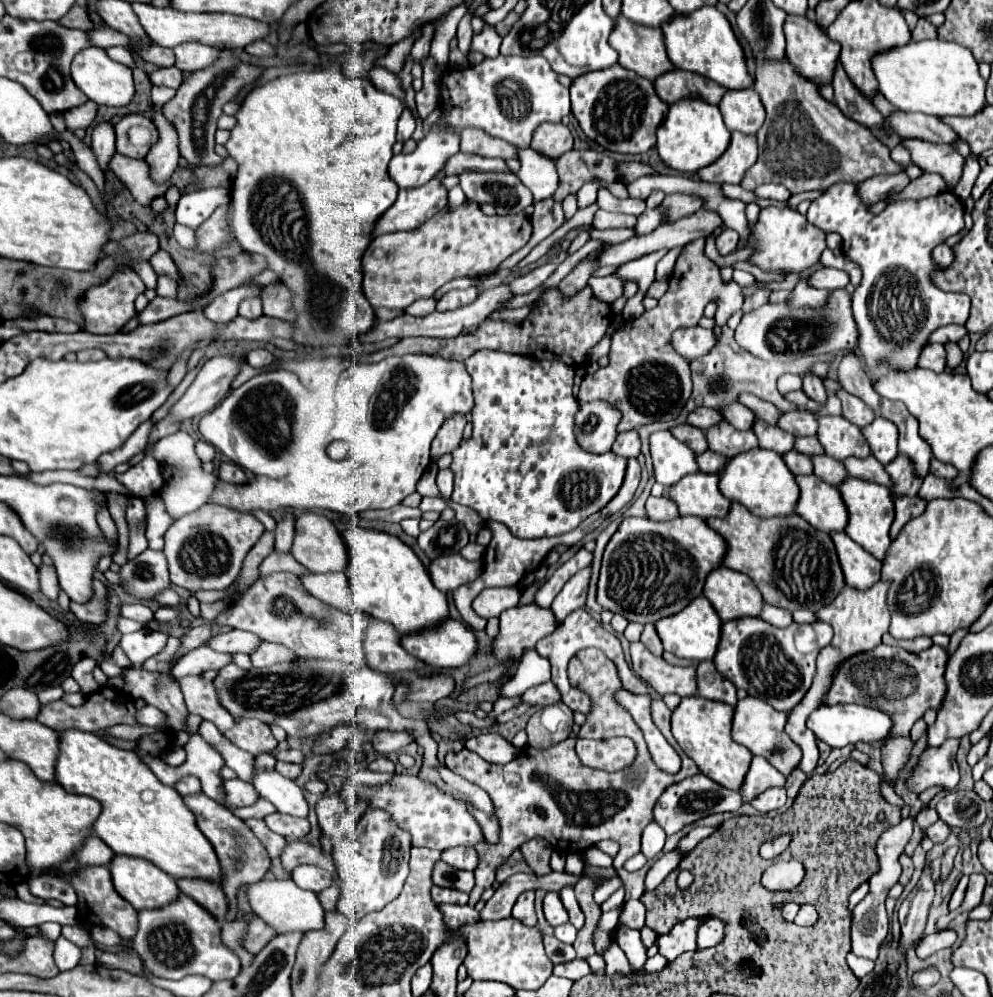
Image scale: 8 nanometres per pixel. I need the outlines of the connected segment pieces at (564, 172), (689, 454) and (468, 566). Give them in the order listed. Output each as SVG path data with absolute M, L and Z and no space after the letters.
M570 151L566 153L564 157L558 159L556 163L556 169L558 169L558 175L560 175L560 187L558 191L554 193L554 201L564 201L566 195L576 195L578 189L586 183L586 181L606 181L606 183L614 183L618 179L618 171L616 171L616 165L618 161L614 161L612 157L604 155L604 153L596 153L596 151Z
M656 431L650 435L650 453L654 463L654 477L664 487L670 487L684 475L698 471L694 451L682 445L670 431Z
M462 555L438 557L430 563L430 577L434 577L436 589L444 593L478 579L482 571L484 571L482 561L468 561Z

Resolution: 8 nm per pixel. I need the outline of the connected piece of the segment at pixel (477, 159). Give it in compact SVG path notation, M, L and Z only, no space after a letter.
M458 153L454 155L446 167L444 173L446 175L460 175L464 171L496 171L496 173L508 173L508 165L504 159L500 157L480 157L480 155L466 155L466 153Z

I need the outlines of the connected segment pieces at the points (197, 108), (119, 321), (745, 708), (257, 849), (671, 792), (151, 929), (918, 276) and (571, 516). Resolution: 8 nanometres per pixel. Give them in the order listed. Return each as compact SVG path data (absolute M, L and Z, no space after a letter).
M230 49L220 51L218 59L204 67L194 71L178 89L176 97L164 105L164 117L176 127L180 137L180 155L188 161L190 167L198 165L218 165L222 157L214 153L214 133L216 133L216 121L222 115L222 105L228 101L234 101L240 89L256 81L264 73L264 67L252 65L236 57Z
M124 269L122 273L116 273L112 279L108 279L104 285L92 287L86 293L86 299L80 301L80 305L82 305L80 309L82 309L84 321L86 321L86 329L90 333L96 333L96 335L118 333L136 315L134 301L144 291L146 291L146 287L144 287L142 279L132 269Z
M746 697L746 699L738 701L738 705L734 709L732 737L736 743L748 747L754 755L768 759L782 775L788 777L798 767L798 761L802 759L802 751L786 735L786 731L784 731L786 719L788 719L786 713L778 713L772 705L766 705L766 701L758 699L758 697Z
M196 793L196 795L184 795L184 805L194 813L196 817L196 825L198 829L204 833L204 837L212 843L218 861L220 861L220 869L222 869L222 889L228 897L228 915L226 921L236 921L236 913L238 913L238 899L236 893L242 885L260 881L264 877L264 873L270 867L270 857L266 853L266 849L262 847L262 843L256 839L256 835L246 827L246 823L242 819L238 819L230 809L226 809L224 805L216 803L214 799L206 797L204 793Z
M698 773L690 779L684 779L676 785L670 785L662 797L658 799L656 807L654 807L654 821L666 831L666 835L674 835L676 831L680 831L682 827L712 815L712 813L724 813L724 811L736 811L742 805L742 797L736 791L730 791L722 785L718 785L716 781L712 781L710 777Z
M180 893L170 905L138 911L138 933L132 939L148 973L158 979L182 979L186 975L202 975L210 981L234 979L240 973L238 955L222 943L220 925L192 897Z
M840 181L826 189L818 199L812 201L808 221L826 233L836 231L842 237L842 253L856 261L862 267L862 281L852 293L852 311L860 331L858 349L866 361L870 377L882 377L886 369L912 369L918 363L918 355L926 345L926 339L932 331L942 325L964 325L970 313L970 297L962 293L946 293L938 289L930 275L942 267L934 263L932 249L944 243L950 235L956 235L964 229L964 205L952 191L938 193L926 199L900 199L890 203L882 213L870 213L870 207L858 197L858 185Z
M482 349L476 351L472 357L468 357L466 361L466 371L472 377L472 389L474 389L474 431L472 437L460 443L460 447L452 453L454 461L452 461L452 471L454 471L454 493L452 493L452 501L460 503L460 505L468 505L474 511L478 511L478 515L484 521L500 521L504 523L516 537L522 539L540 539L540 537L554 537L554 535L562 535L568 531L574 531L586 517L590 517L592 513L598 513L600 509L604 509L610 499L620 491L624 475L626 475L626 459L618 457L614 453L606 453L606 455L592 455L586 453L578 447L578 443L574 441L574 415L578 411L578 403L572 395L572 385L574 385L574 369L568 367L564 361L538 361L538 359L530 359L530 357L522 357L522 355L514 355L514 353L506 353L506 351L492 351L492 349Z

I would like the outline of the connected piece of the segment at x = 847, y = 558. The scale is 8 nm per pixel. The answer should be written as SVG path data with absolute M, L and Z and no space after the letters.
M830 533L838 561L842 565L842 573L846 577L846 583L856 589L868 589L880 579L880 561L870 557L870 553L862 551L858 543L854 543L846 533Z

